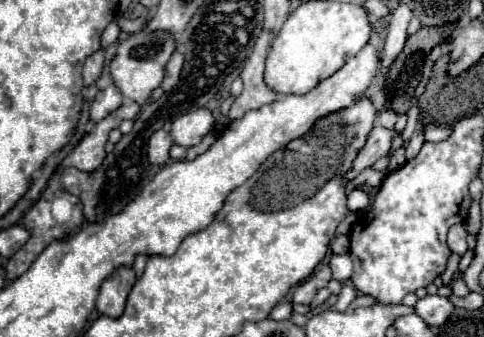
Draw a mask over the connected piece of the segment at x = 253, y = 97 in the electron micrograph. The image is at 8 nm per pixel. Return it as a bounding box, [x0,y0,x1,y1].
[228,31,278,121]

